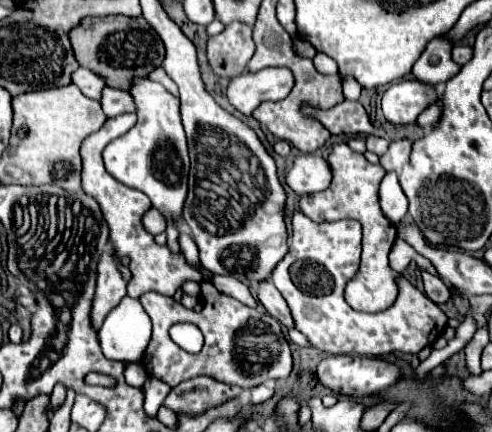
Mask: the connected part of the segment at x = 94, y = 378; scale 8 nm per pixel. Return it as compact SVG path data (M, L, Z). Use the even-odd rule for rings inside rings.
M90 372L86 376L86 384L98 384L98 386L116 386L116 380L112 376L106 376L106 374L100 374L100 372Z

